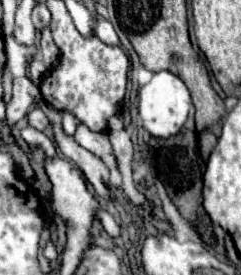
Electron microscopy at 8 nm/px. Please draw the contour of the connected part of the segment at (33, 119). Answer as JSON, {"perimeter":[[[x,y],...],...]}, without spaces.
{"perimeter":[[[39,106],[33,108],[33,110],[27,114],[27,120],[29,120],[29,126],[33,126],[33,128],[37,128],[37,130],[45,130],[47,124],[49,124],[47,114],[45,114]]]}

